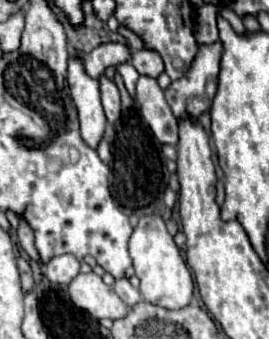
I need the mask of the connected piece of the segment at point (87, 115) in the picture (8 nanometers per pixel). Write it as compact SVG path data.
M71 54L69 68L67 68L67 82L71 88L71 96L75 100L77 112L79 112L83 140L91 148L97 148L97 144L105 132L105 126L107 126L107 118L105 118L103 106L101 106L99 78L91 78L85 72L83 60L79 56Z

